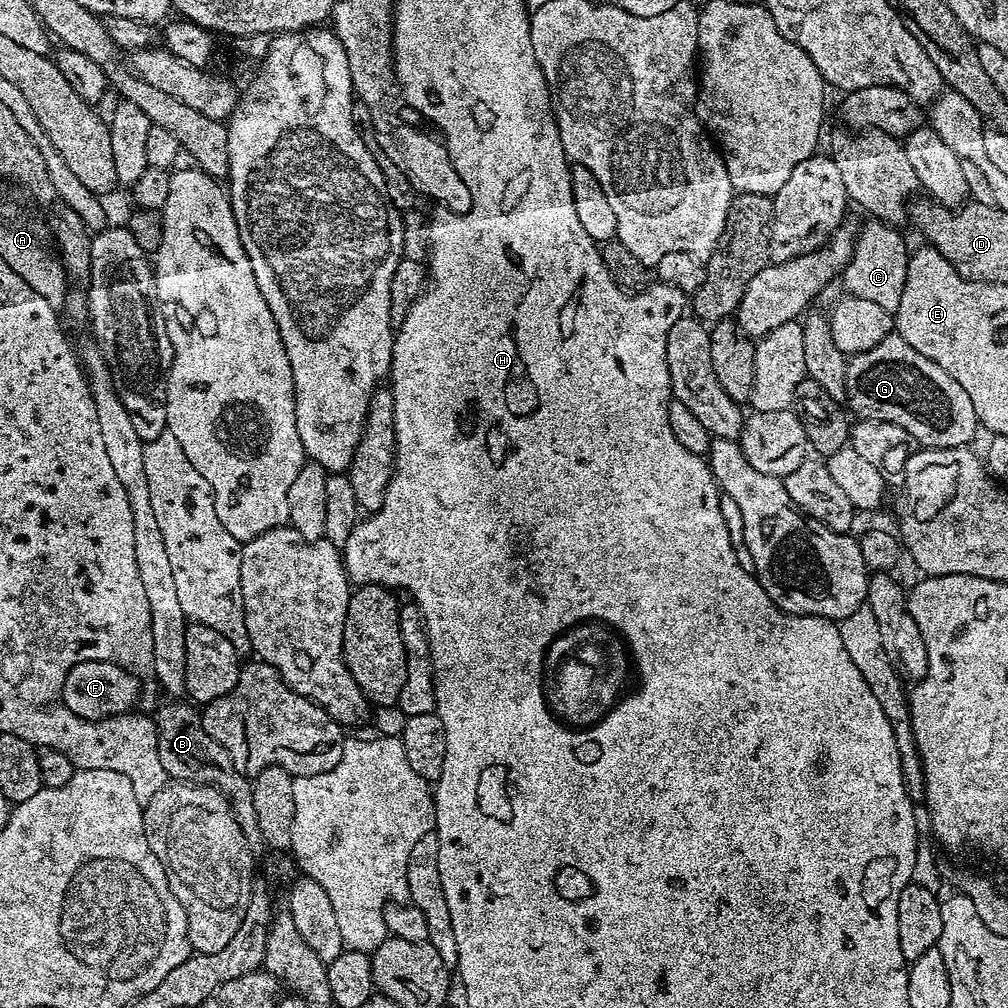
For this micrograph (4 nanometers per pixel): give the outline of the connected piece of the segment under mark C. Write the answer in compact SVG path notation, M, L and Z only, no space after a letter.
M875 218L867 222L868 224L857 233L851 262L841 273L840 283L842 282L843 291L847 295L877 302L882 309L893 313L905 290L910 248L907 248L893 225L884 224Z

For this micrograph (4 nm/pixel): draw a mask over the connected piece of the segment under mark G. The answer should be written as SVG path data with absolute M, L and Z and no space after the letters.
M895 334L882 338L874 350L866 350L862 354L851 357L846 370L846 390L848 391L847 407L857 417L865 420L881 420L894 426L902 426L906 434L910 434L917 445L926 448L962 448L971 445L976 436L978 421L974 414L974 402L966 395L966 390L938 366L938 362L930 362L926 354L918 354L910 342L906 342Z

